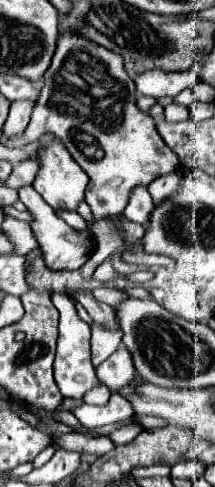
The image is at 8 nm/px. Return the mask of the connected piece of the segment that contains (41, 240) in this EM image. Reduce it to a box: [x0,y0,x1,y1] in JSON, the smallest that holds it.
[18,183,94,271]

